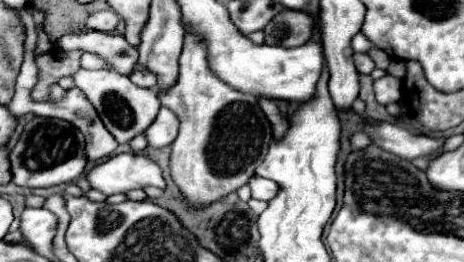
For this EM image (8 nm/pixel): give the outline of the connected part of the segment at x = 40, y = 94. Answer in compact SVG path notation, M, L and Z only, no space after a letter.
M51 50L35 58L39 68L39 80L31 92L35 100L49 100L49 86L57 82L61 76L71 76L79 70L79 58L83 52L61 52Z

